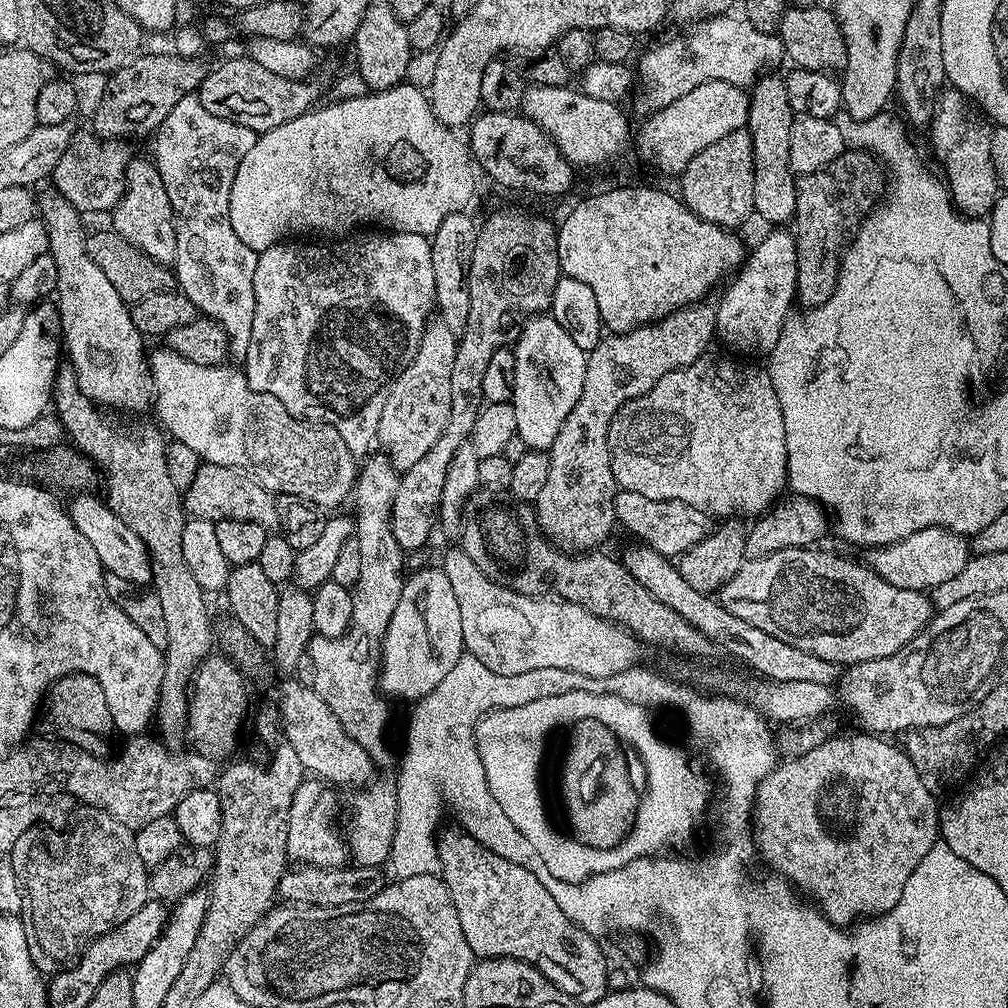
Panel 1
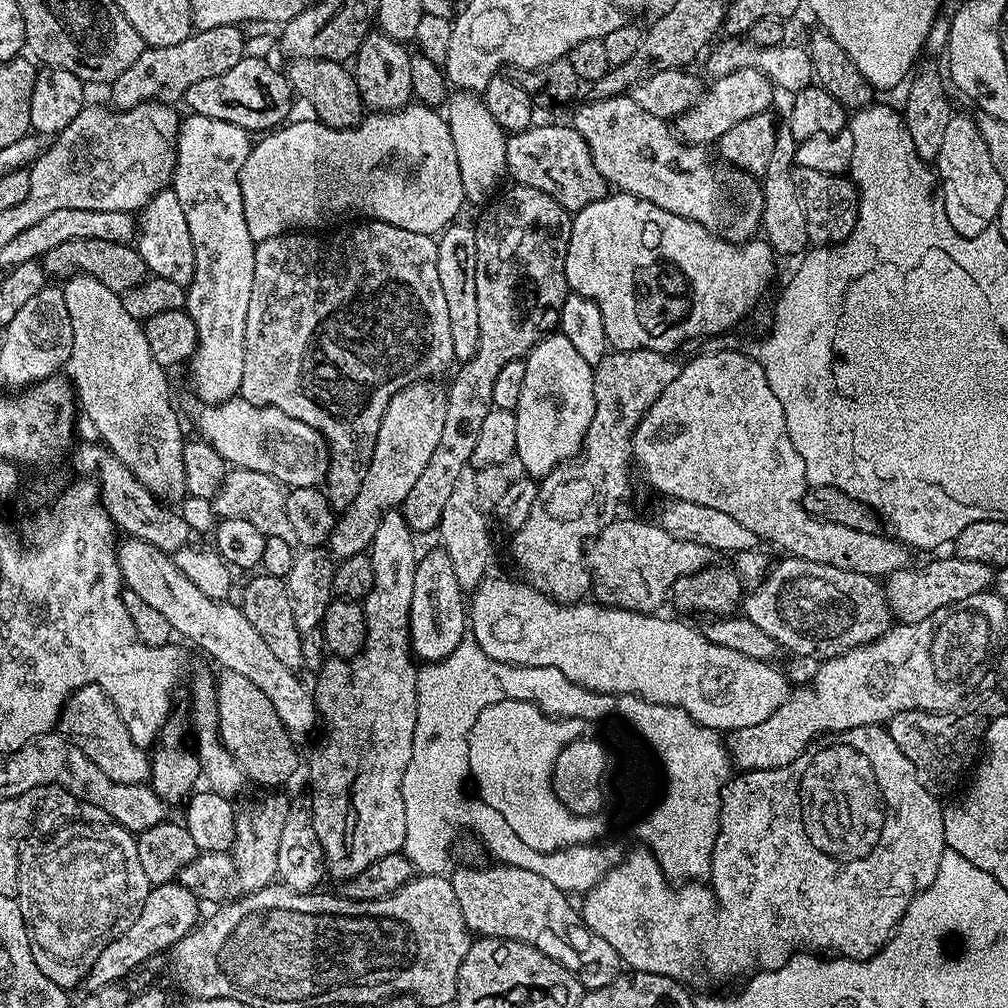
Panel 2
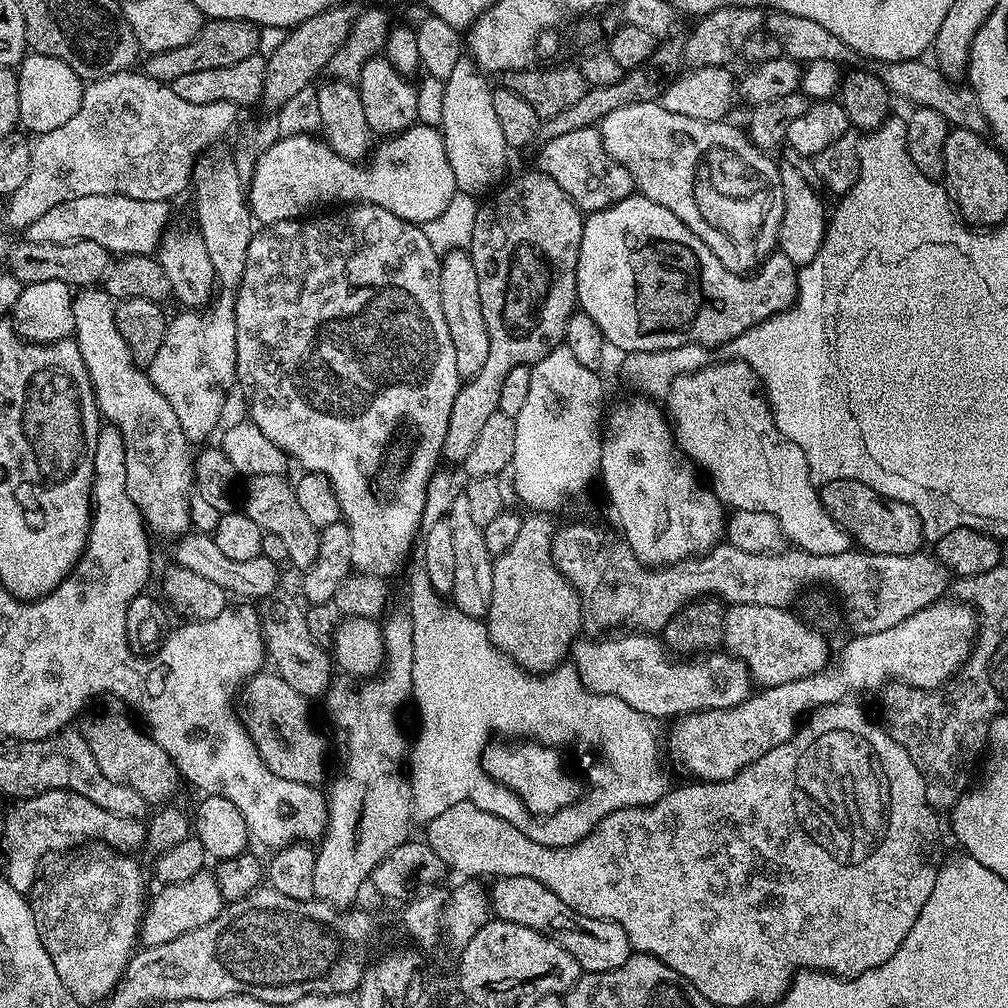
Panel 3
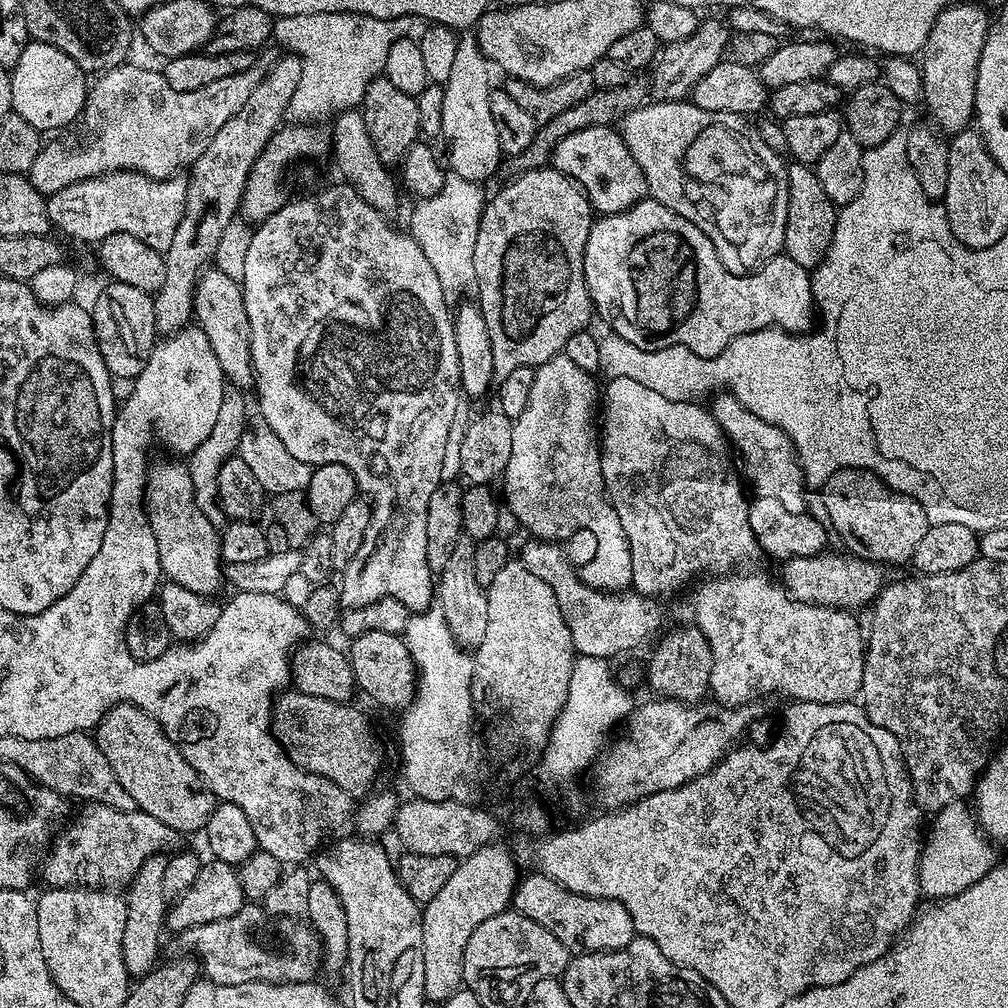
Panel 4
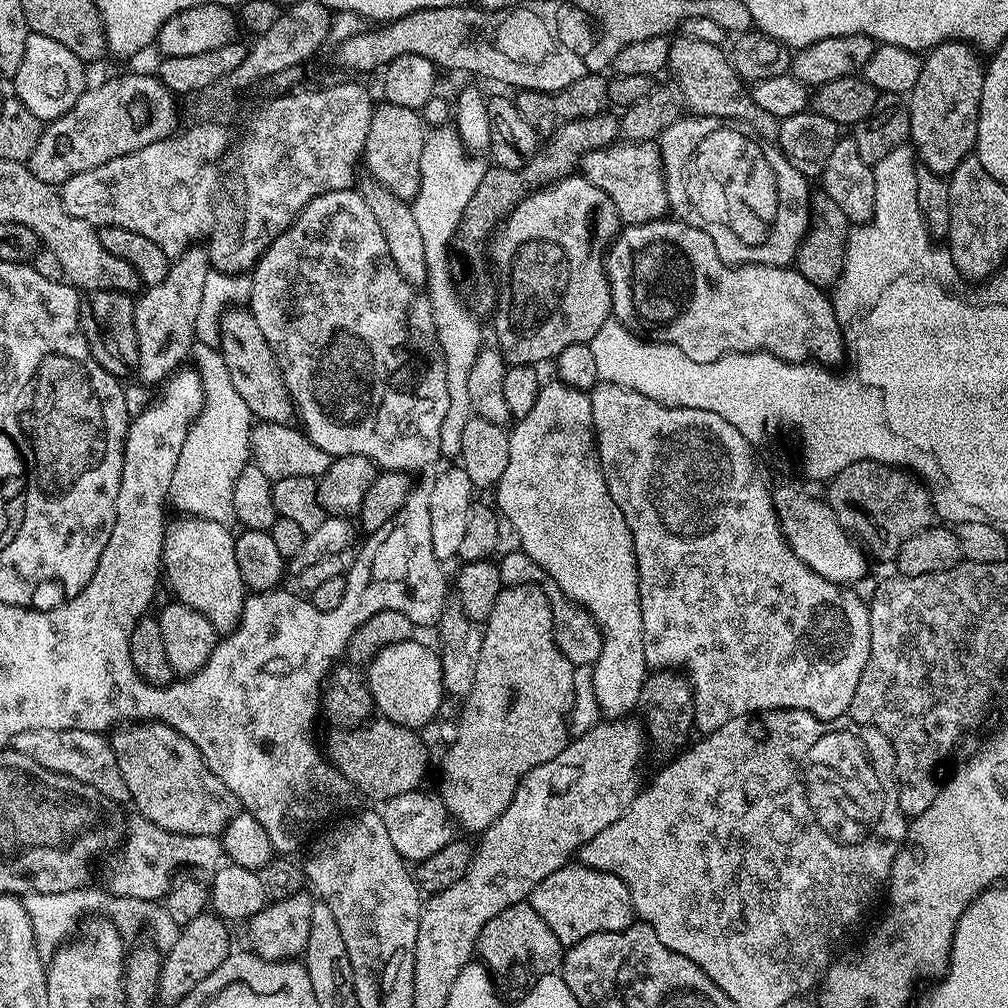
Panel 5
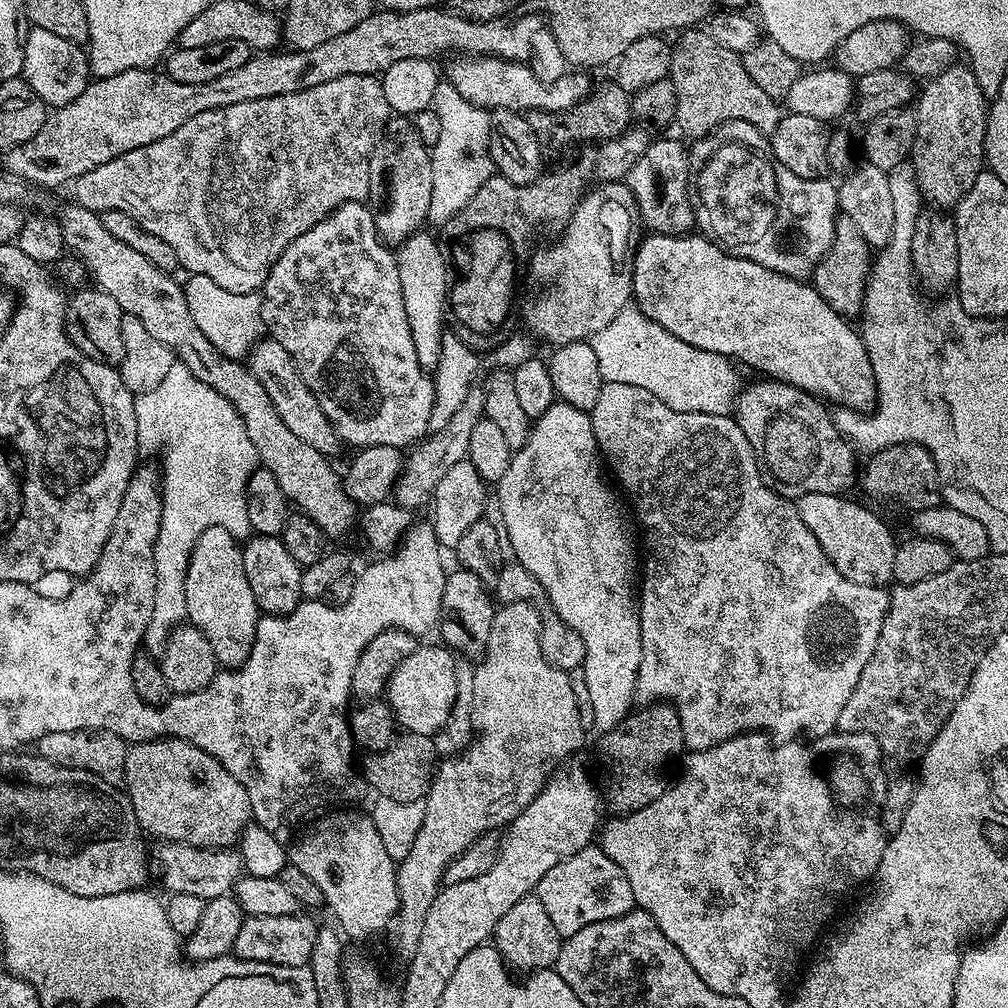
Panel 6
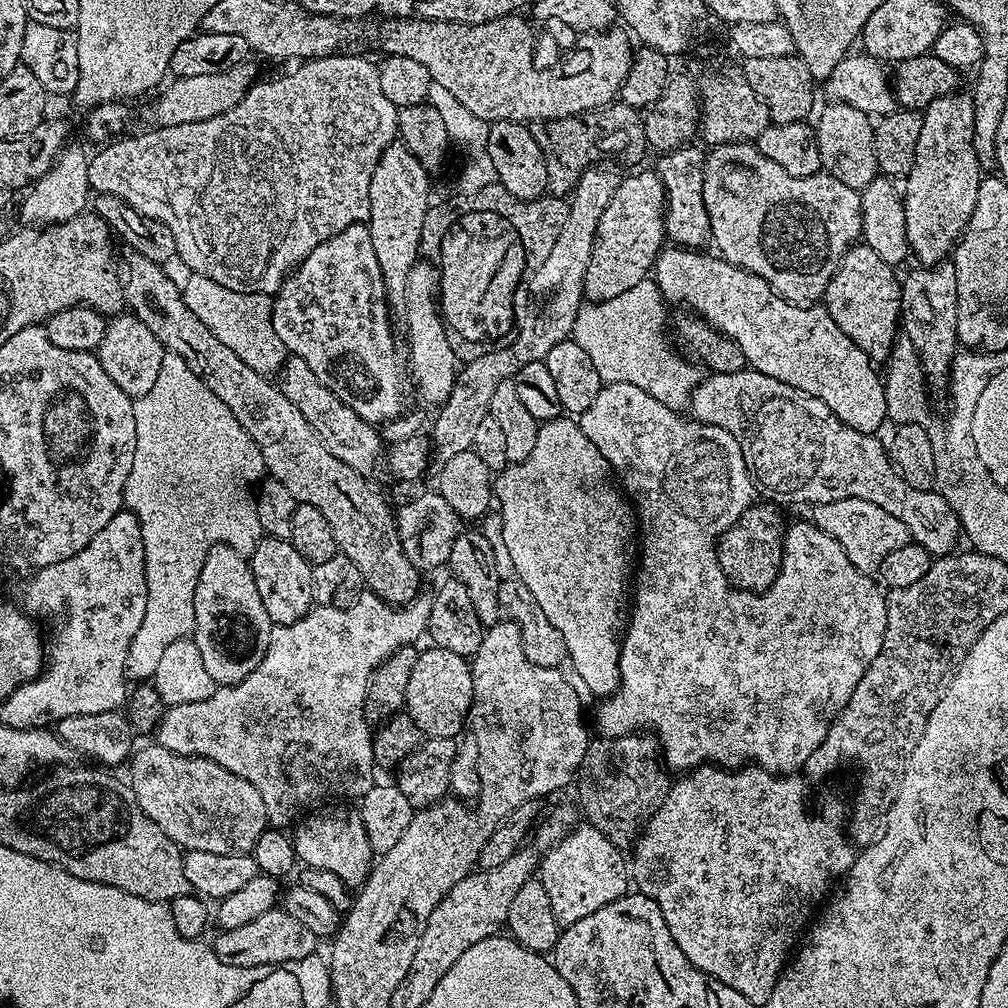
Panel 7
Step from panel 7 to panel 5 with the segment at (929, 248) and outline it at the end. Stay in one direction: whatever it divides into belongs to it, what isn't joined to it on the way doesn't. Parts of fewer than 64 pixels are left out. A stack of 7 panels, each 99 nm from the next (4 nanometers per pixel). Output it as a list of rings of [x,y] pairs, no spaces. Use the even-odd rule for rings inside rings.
[[[943,40],[935,47],[927,49],[920,66],[918,82],[914,82],[910,93],[912,101],[907,101],[906,104],[909,111],[910,126],[912,127],[911,147],[914,149],[919,163],[935,172],[937,176],[947,177],[976,147],[980,91],[984,81],[982,60],[980,64],[980,60],[976,56],[979,56],[977,49],[962,40]]]

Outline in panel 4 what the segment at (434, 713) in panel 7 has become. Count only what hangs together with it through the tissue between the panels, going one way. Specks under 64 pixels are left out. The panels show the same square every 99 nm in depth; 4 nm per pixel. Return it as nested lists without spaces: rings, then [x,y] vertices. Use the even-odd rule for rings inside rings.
[[[370,630],[351,641],[350,659],[357,689],[384,708],[404,710],[416,699],[417,667],[405,641],[397,633]]]

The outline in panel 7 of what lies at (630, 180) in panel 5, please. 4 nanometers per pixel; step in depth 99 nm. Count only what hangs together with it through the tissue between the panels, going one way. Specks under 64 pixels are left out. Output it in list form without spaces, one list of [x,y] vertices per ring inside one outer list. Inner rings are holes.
[[[696,146],[679,148],[661,155],[658,175],[664,183],[666,211],[664,213],[664,235],[673,245],[700,250],[712,239],[710,214],[706,214],[706,202],[702,196],[704,186],[705,153]]]

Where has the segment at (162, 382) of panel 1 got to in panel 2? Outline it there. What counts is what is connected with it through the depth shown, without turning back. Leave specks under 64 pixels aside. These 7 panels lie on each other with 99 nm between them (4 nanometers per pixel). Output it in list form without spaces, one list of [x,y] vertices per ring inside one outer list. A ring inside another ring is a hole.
[[[241,398],[223,400],[220,404],[210,404],[199,409],[196,416],[196,428],[199,439],[204,440],[218,452],[225,465],[232,468],[258,470],[258,474],[270,474],[285,489],[314,488],[323,485],[328,478],[328,443],[324,435],[311,428],[306,422],[288,417],[276,408],[266,405],[251,405]]]

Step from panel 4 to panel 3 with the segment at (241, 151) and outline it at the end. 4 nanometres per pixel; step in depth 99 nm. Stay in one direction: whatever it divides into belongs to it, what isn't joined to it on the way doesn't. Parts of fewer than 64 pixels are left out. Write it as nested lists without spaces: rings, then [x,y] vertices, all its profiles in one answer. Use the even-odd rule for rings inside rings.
[[[343,4],[327,8],[322,14],[297,24],[287,33],[285,40],[276,51],[266,57],[266,82],[262,97],[262,104],[268,107],[266,109],[279,110],[295,95],[305,95],[308,92],[307,88],[313,87],[312,79],[320,71],[324,72],[327,69],[334,54],[346,42],[358,15],[358,9],[354,5]]]

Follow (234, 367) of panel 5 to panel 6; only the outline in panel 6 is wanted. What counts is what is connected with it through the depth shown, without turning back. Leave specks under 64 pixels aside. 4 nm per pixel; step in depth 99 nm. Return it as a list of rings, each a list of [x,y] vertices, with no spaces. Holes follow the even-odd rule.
[[[271,338],[261,339],[252,348],[246,363],[254,374],[254,378],[262,382],[262,390],[270,394],[270,402],[274,410],[278,410],[278,418],[286,422],[287,429],[298,434],[302,442],[314,446],[314,450],[318,450],[323,456],[336,458],[340,448],[342,449],[342,441],[332,429],[332,423],[328,421],[326,414],[322,414],[322,406],[318,406],[318,398],[314,398],[314,394],[306,386],[294,358],[282,348],[278,341]]]

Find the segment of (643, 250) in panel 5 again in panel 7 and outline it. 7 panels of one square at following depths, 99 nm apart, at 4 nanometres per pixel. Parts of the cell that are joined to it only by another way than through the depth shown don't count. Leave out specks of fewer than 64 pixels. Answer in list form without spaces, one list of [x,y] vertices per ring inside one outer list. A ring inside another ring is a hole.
[[[668,246],[661,251],[660,255],[656,257],[656,267],[654,269],[654,279],[656,285],[660,288],[660,293],[664,295],[665,301],[669,305],[686,302],[690,304],[691,308],[698,316],[705,321],[712,324],[713,327],[719,329],[724,336],[730,338],[742,350],[744,359],[749,369],[766,374],[770,378],[778,378],[778,382],[786,382],[786,386],[794,386],[798,390],[802,390],[806,394],[810,394],[814,398],[818,398],[822,402],[826,402],[826,406],[830,406],[830,410],[835,414],[836,419],[840,420],[846,426],[850,426],[859,432],[867,432],[869,434],[879,433],[879,428],[883,426],[884,420],[889,419],[888,403],[886,402],[886,394],[884,393],[884,380],[876,373],[877,365],[869,360],[868,355],[858,348],[854,342],[847,337],[834,324],[833,318],[823,306],[801,306],[798,304],[791,304],[788,300],[783,300],[773,288],[768,285],[762,278],[758,278],[758,274],[750,274],[745,268],[739,268],[733,264],[728,263],[727,260],[721,258],[719,255],[711,254],[707,256],[707,251],[693,250],[691,248],[681,248],[679,246]]]

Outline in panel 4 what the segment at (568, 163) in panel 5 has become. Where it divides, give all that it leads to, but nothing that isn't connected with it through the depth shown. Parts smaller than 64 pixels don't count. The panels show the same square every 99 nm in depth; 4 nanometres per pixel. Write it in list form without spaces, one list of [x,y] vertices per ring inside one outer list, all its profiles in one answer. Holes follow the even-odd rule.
[[[634,78],[631,83],[620,86],[618,89],[594,90],[581,104],[570,106],[570,110],[562,110],[562,114],[558,114],[544,124],[539,125],[534,134],[534,142],[530,142],[530,146],[526,146],[526,150],[522,150],[517,156],[508,156],[503,161],[503,171],[512,172],[508,174],[519,174],[545,167],[551,161],[552,151],[555,150],[558,142],[562,142],[562,138],[590,126],[598,126],[599,124],[615,125],[617,122],[623,121],[624,117],[629,116],[636,108],[643,108],[649,96],[649,85],[645,81],[643,84],[640,78]]]

